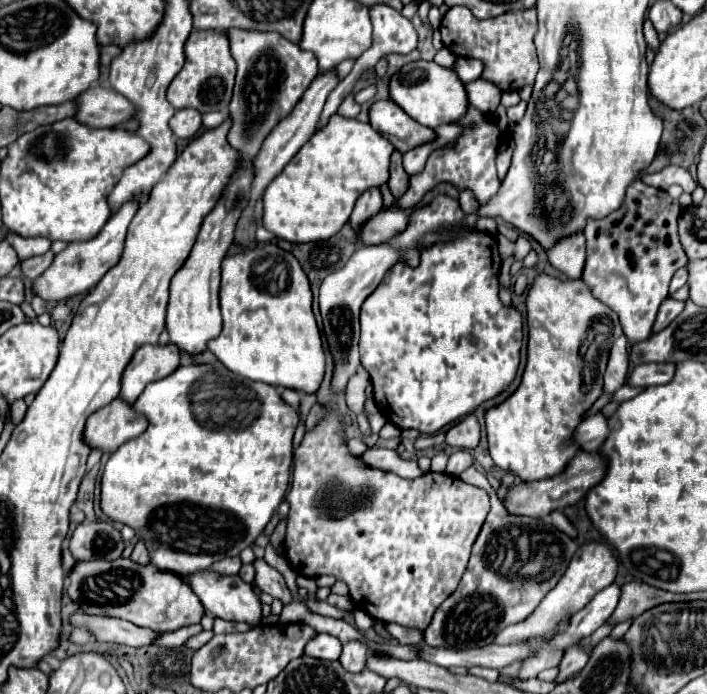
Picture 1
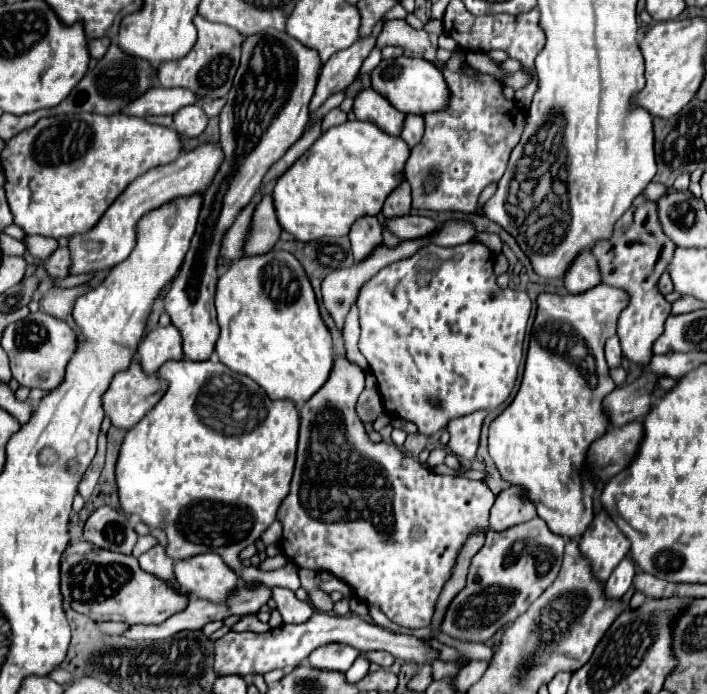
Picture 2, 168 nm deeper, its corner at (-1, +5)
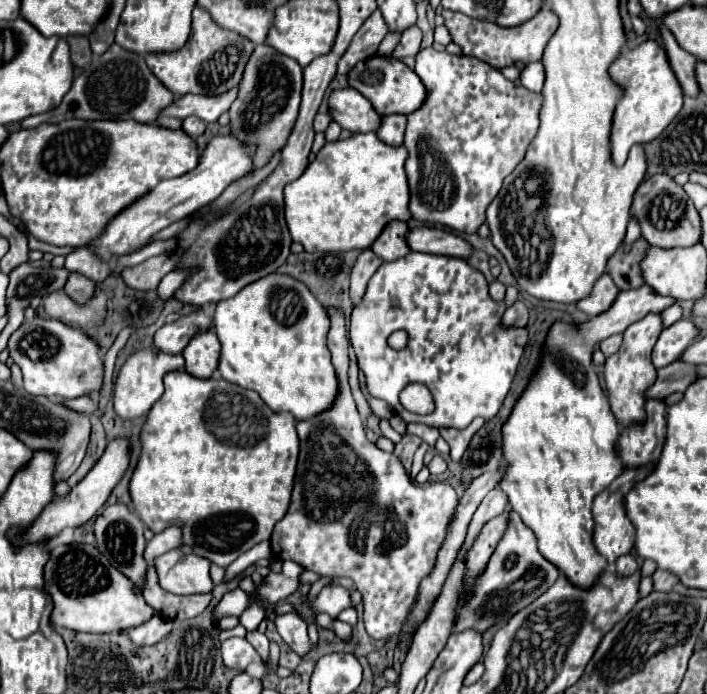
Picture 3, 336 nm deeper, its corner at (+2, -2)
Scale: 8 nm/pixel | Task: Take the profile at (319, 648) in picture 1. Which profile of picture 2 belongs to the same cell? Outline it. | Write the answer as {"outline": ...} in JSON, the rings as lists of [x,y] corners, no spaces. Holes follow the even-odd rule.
{"outline":[[[323,645],[321,649],[315,649],[309,655],[309,663],[317,669],[329,669],[329,671],[347,671],[353,661],[357,659],[359,651],[349,649],[347,645]]]}

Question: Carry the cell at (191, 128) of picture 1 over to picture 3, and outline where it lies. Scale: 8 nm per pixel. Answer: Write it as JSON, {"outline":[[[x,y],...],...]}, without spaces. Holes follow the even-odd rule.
{"outline":[[[190,116],[190,118],[186,118],[186,120],[184,120],[182,130],[184,130],[186,134],[190,134],[192,138],[198,138],[198,136],[206,130],[206,122],[204,122],[204,120],[200,120],[200,118],[196,118],[196,116]]]}

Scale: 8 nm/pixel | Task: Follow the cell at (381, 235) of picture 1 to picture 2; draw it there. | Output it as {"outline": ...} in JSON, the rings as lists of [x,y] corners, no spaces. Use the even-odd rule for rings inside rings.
{"outline":[[[409,213],[405,217],[387,217],[385,227],[395,237],[405,241],[405,239],[417,239],[417,237],[425,237],[425,235],[433,233],[437,229],[437,223],[433,223],[429,217]]]}

